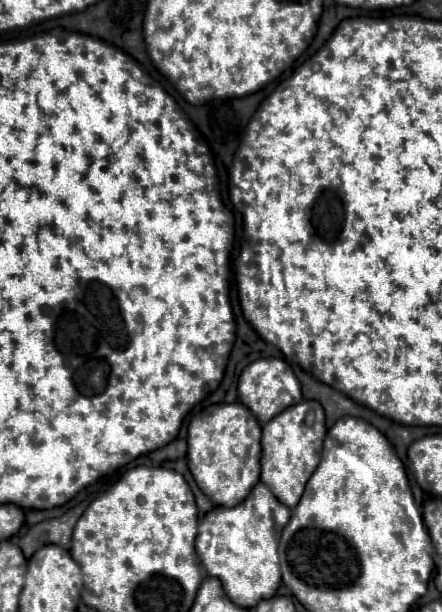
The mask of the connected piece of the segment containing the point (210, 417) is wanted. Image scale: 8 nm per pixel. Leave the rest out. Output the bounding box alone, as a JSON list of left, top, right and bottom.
[188,403,260,507]

